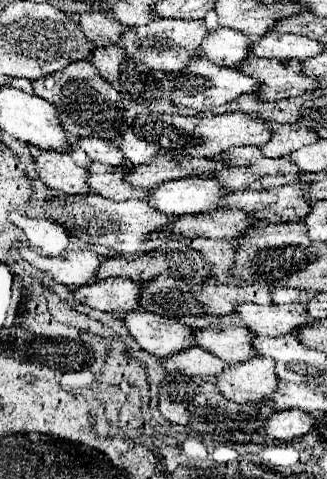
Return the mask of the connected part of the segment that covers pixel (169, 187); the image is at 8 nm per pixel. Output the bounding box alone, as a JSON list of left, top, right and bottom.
[148,178,230,214]

